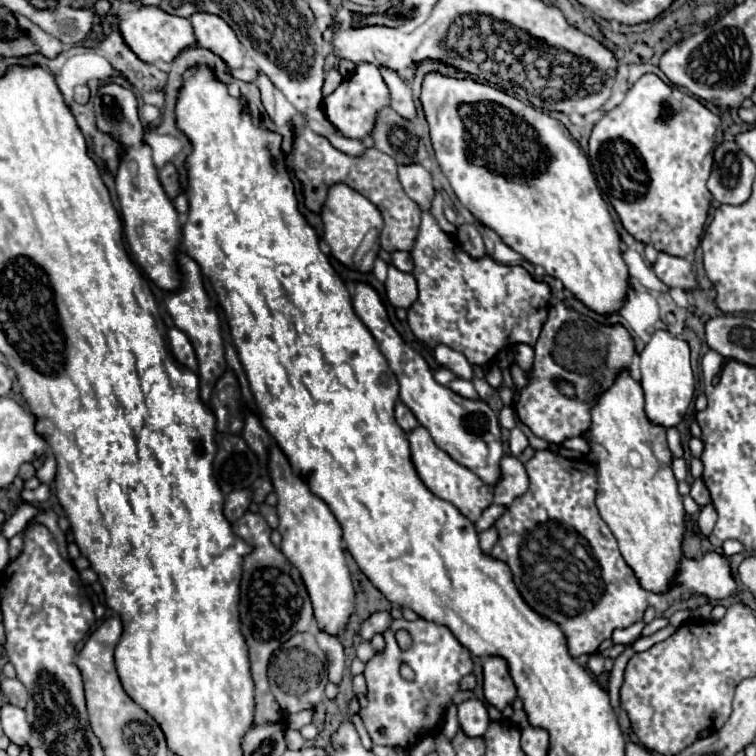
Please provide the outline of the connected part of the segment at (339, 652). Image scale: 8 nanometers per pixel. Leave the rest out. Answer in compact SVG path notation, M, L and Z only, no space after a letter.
M325 632L317 634L317 642L321 646L321 650L327 656L327 668L329 668L329 682L337 684L341 682L343 670L345 670L345 654L343 654L343 646L335 636L329 636Z

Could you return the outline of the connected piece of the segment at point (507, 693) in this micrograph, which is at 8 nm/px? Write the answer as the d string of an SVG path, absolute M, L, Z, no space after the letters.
M485 658L483 660L483 694L485 700L495 706L497 710L503 710L517 698L515 684L509 676L507 662L503 658Z

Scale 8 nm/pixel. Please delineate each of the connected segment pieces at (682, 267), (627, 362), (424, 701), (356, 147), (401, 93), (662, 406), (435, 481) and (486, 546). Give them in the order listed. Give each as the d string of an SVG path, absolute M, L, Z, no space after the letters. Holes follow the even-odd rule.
M659 252L653 270L667 288L683 288L687 292L699 290L697 274L691 258L679 258L679 256Z
M563 302L551 306L551 320L541 328L541 338L535 344L535 360L527 372L529 384L521 388L515 412L529 430L551 444L561 444L567 438L583 436L591 426L591 408L597 398L613 386L617 374L630 367L636 343L623 326L605 328L595 320L569 310ZM555 382L569 382L575 396L569 398L557 390Z
M417 618L413 622L409 620L393 620L391 626L383 632L383 638L385 638L385 650L381 652L375 652L375 656L367 662L365 666L365 682L367 682L367 698L369 698L369 704L365 708L359 708L359 716L367 728L367 734L371 736L373 744L379 744L379 746L401 746L405 750L411 750L423 736L431 734L441 734L441 728L443 728L443 718L445 718L445 712L451 704L461 704L463 700L469 700L471 698L471 692L469 690L461 690L459 688L459 682L463 676L471 674L473 672L473 660L471 660L471 654L469 650L465 650L457 638L451 634L449 628L445 626L439 626L435 622L427 622L423 618ZM397 630L409 630L411 638L413 638L413 646L409 650L399 650L397 642L395 642L395 632ZM407 662L413 672L415 672L415 680L413 682L407 682L401 678L399 674L399 666ZM379 728L385 728L385 734L379 734Z
M329 134L327 140L329 140L335 148L339 148L341 152L345 152L345 154L349 154L349 156L361 156L361 154L365 152L365 146L363 146L361 140L345 138L345 136L341 136L341 134Z
M381 68L381 74L383 74L383 80L391 92L391 108L395 108L395 112L401 114L403 118L413 120L417 116L417 112L415 112L411 88L389 68Z
M655 330L651 336L651 342L641 352L641 388L645 394L645 412L653 424L659 424L663 428L677 426L695 392L695 380L693 370L689 362L689 346L681 338L673 336L667 330Z
M419 426L409 434L409 444L411 444L411 456L413 456L413 464L417 468L419 478L423 480L423 484L441 500L447 500L451 504L455 504L463 516L467 516L471 522L477 522L481 512L493 504L493 486L485 484L477 474L473 474L469 468L461 466L459 462L455 462L447 452L443 452L441 448L437 448L437 444L433 442L433 438L429 436L429 432Z
M491 526L489 530L483 530L481 534L479 534L479 540L481 540L481 548L483 548L483 552L489 552L491 548L493 548L493 544L497 542L497 530Z

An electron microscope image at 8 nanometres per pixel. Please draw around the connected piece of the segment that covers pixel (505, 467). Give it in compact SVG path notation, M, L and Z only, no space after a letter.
M505 456L501 460L501 480L495 486L495 504L509 506L515 498L525 494L529 488L529 476L525 466L515 456Z

